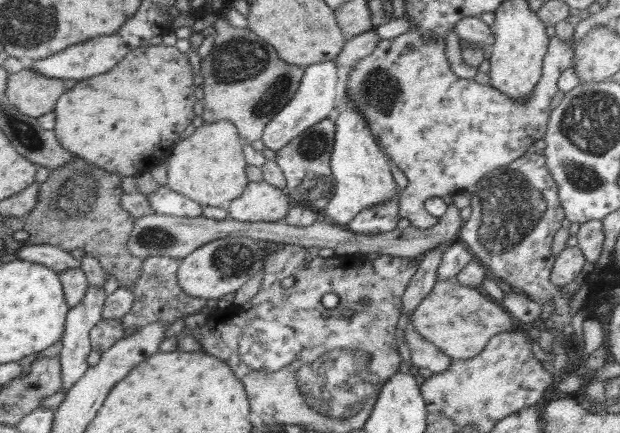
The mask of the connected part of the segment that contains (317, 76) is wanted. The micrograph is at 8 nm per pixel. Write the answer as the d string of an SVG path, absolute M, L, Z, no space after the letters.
M334 61L319 62L305 67L298 90L289 100L289 104L284 106L264 128L261 139L266 148L274 151L280 150L280 148L284 148L290 140L296 138L296 136L310 128L310 126L328 119L330 112L334 110L334 98L336 98L336 94L340 91L337 85L337 67Z

